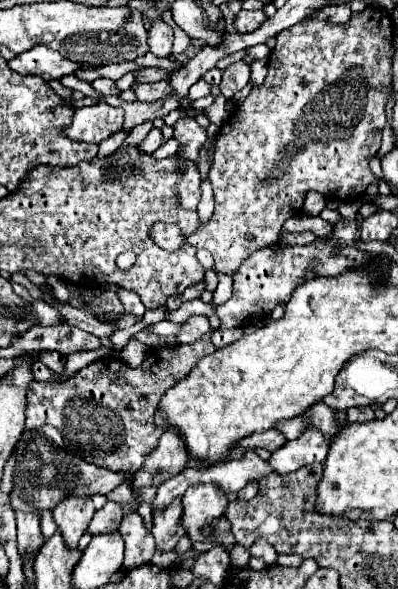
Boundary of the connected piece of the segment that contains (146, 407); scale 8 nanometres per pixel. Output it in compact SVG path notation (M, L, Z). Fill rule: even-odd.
M204 335L194 345L152 349L138 369L108 357L90 363L64 383L34 381L26 395L26 429L38 429L44 423L54 425L62 433L66 447L78 457L110 471L134 473L156 449L164 433L154 427L154 413L162 395L182 381L204 355L214 351L210 335Z

